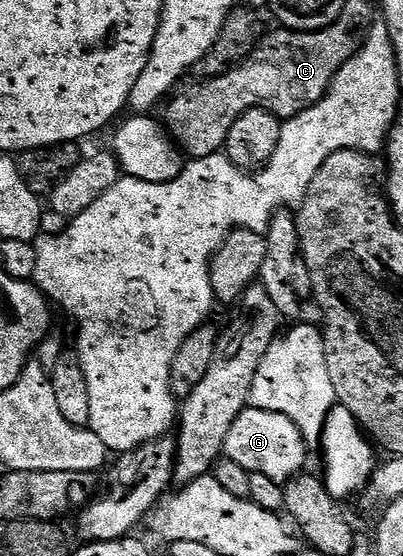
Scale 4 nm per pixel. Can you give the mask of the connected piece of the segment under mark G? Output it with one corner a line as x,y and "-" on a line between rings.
248,408
233,420
233,428
225,436
223,454
233,460
233,464
241,464
251,475
264,474
269,480
283,484
295,477
304,469
307,462
309,443
301,436
297,424
289,420
289,416
281,416
277,412
265,412

